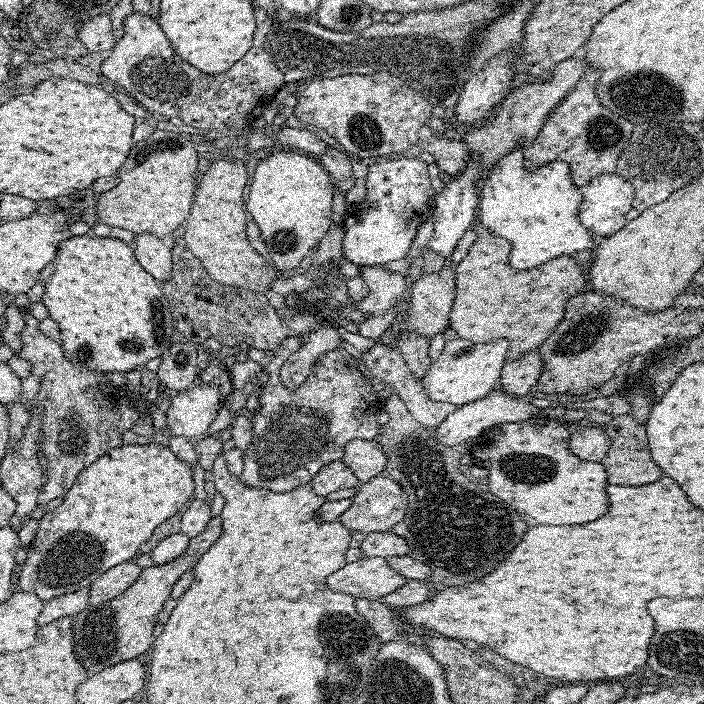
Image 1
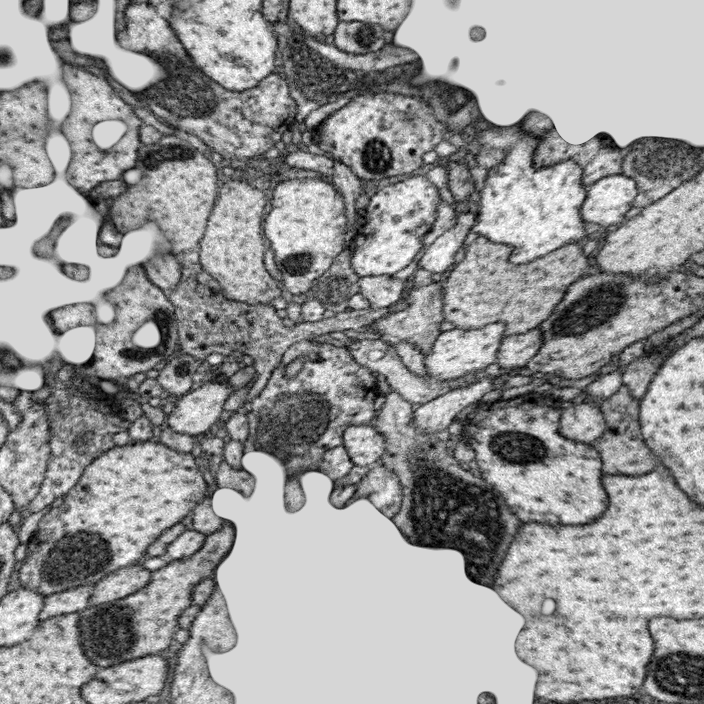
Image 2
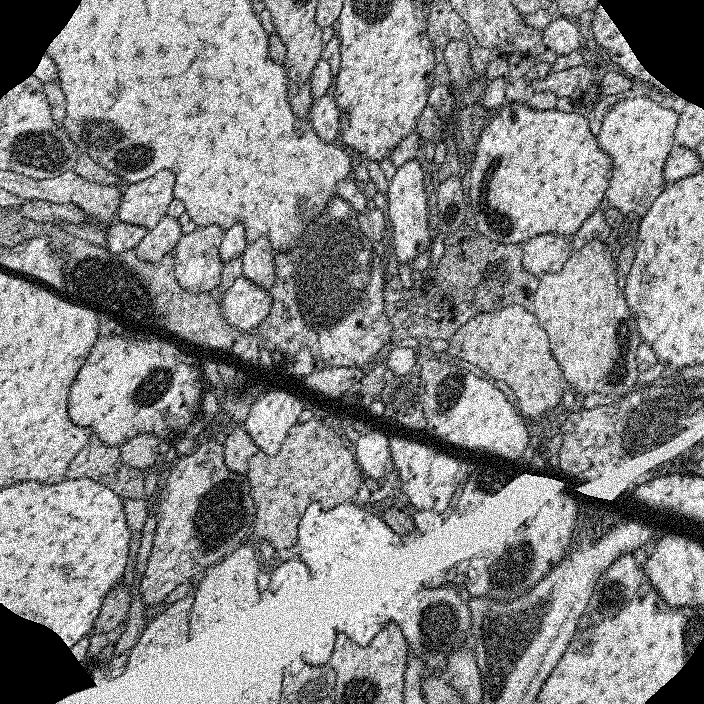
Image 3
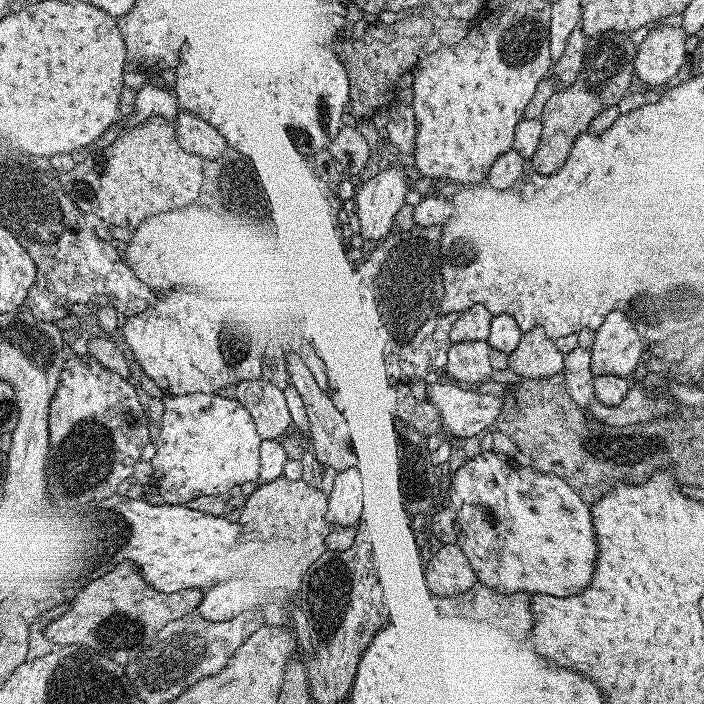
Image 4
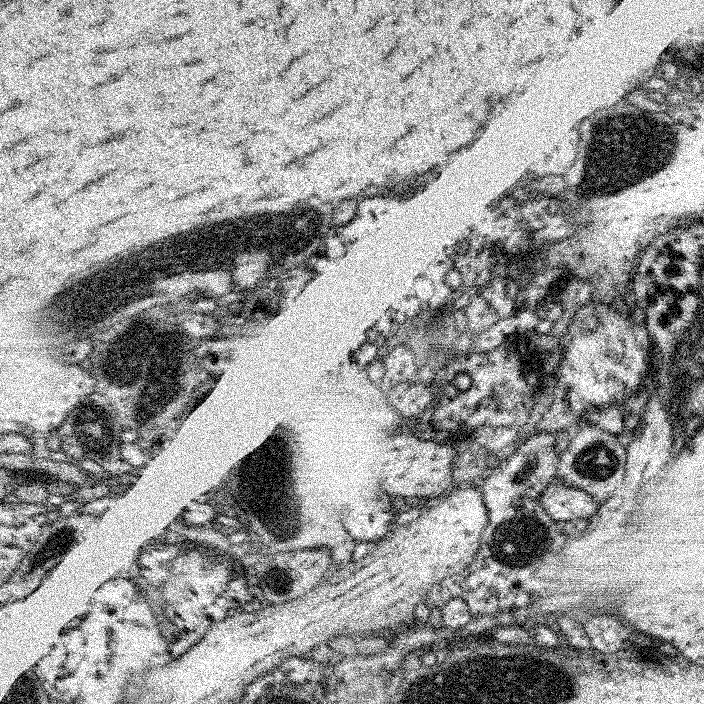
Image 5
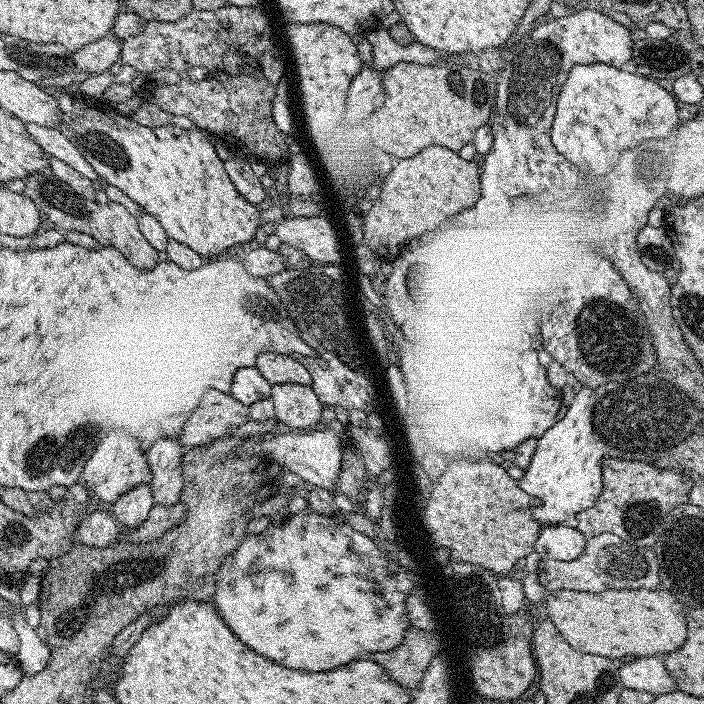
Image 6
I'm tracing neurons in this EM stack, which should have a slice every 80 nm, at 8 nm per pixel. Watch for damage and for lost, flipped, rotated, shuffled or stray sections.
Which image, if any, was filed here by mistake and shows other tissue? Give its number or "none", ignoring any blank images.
5

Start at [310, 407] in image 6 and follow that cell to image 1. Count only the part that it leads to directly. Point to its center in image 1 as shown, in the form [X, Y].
[364, 459]

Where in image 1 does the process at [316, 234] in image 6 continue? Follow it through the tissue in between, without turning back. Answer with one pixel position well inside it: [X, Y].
[191, 414]

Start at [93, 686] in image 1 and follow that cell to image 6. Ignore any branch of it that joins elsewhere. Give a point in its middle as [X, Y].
[4, 211]

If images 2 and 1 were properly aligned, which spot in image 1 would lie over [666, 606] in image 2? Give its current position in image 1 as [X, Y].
[666, 589]

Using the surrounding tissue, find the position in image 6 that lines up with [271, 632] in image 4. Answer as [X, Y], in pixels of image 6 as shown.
[544, 594]

